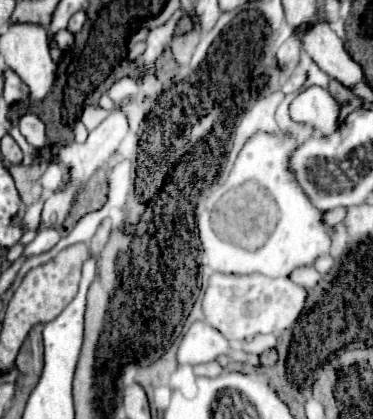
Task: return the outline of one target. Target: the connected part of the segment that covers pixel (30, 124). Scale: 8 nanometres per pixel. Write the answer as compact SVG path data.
M26 112L24 116L20 116L18 128L22 136L28 140L28 144L36 148L44 146L44 122L40 120L40 116L36 116L34 112Z

